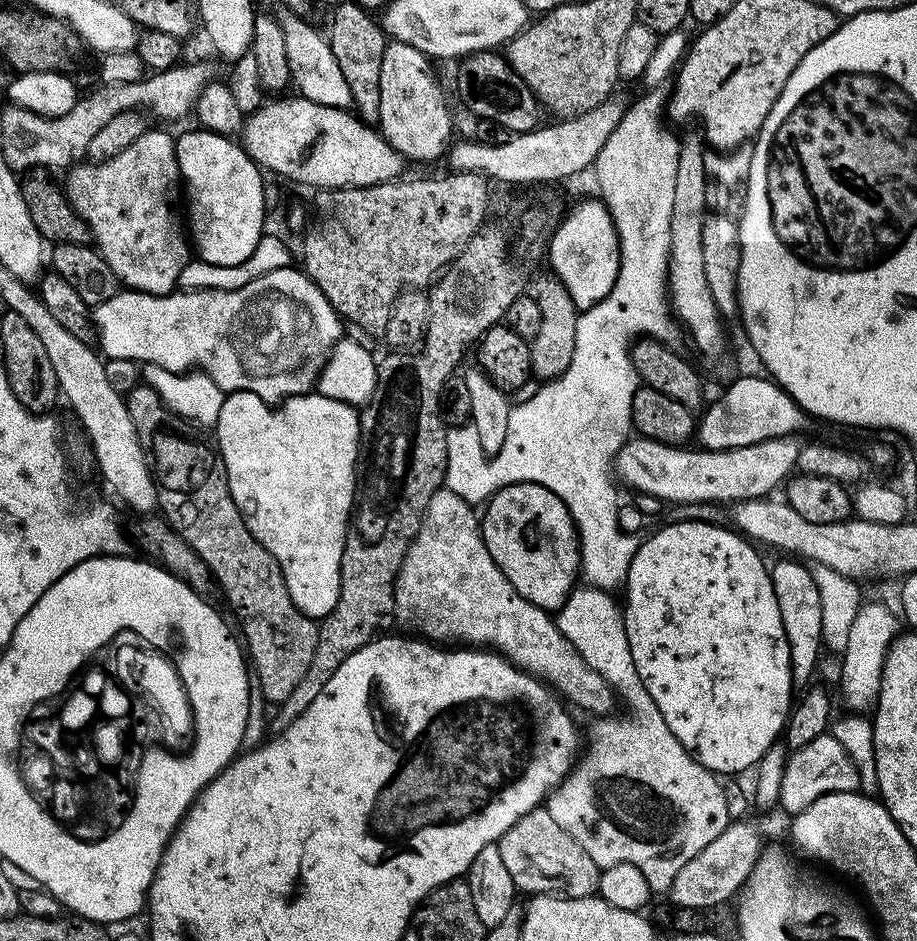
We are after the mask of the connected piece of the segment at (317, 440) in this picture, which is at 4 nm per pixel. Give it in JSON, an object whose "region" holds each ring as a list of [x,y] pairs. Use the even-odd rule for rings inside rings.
{"region":[[[233,392],[225,395],[222,410],[218,414],[218,422],[214,425],[214,444],[224,460],[224,469],[228,475],[230,494],[254,538],[274,554],[278,566],[282,570],[282,578],[286,578],[286,590],[290,590],[290,598],[294,598],[294,606],[302,610],[302,614],[313,618],[323,618],[334,610],[334,602],[338,602],[340,589],[340,563],[344,539],[348,536],[350,517],[354,511],[356,498],[356,455],[360,449],[360,417],[357,409],[351,404],[343,404],[334,398],[326,398],[319,394],[289,396],[279,406],[273,406],[269,401],[258,398],[258,394],[249,392]]]}

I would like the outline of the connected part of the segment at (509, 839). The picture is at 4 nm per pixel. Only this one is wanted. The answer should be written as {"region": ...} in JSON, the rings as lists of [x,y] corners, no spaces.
{"region":[[[547,807],[535,808],[518,818],[518,822],[500,836],[498,843],[502,862],[521,893],[588,897],[599,891],[601,868],[570,834],[566,834],[566,830],[562,830],[562,826],[558,826],[558,822],[554,822],[554,818],[550,818]]]}

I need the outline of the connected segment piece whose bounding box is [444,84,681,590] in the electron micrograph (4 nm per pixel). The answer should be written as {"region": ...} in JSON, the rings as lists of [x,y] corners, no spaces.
{"region":[[[663,84],[647,89],[645,93],[640,100],[640,108],[629,107],[625,111],[619,126],[614,130],[614,134],[610,134],[606,146],[602,146],[602,150],[598,154],[594,165],[596,180],[600,183],[601,193],[599,195],[602,197],[605,207],[608,208],[609,214],[612,215],[613,224],[617,230],[617,240],[620,243],[620,265],[618,266],[617,280],[614,282],[613,288],[593,308],[580,312],[578,334],[574,338],[574,356],[570,366],[566,366],[563,374],[557,376],[555,380],[541,383],[539,385],[540,389],[529,400],[522,401],[520,405],[517,403],[513,407],[510,414],[510,426],[506,426],[506,442],[502,442],[502,450],[498,450],[496,456],[488,457],[485,454],[482,450],[482,442],[478,442],[478,430],[474,430],[474,426],[470,422],[463,426],[448,428],[448,465],[444,475],[444,482],[447,488],[454,494],[458,494],[458,498],[462,498],[467,504],[473,506],[483,505],[499,488],[504,488],[508,484],[541,484],[546,486],[546,490],[558,494],[558,498],[562,498],[566,510],[570,510],[572,520],[576,523],[576,533],[580,536],[580,576],[583,583],[605,590],[616,590],[619,584],[621,587],[627,581],[630,562],[634,562],[634,554],[640,548],[641,542],[639,535],[632,535],[620,528],[619,512],[622,504],[620,500],[616,501],[616,488],[612,485],[616,455],[619,454],[623,444],[628,443],[634,432],[632,426],[632,399],[638,387],[638,377],[632,365],[630,349],[634,341],[641,337],[652,337],[663,342],[671,341],[672,324],[674,325],[674,316],[670,311],[670,297],[666,291],[666,281],[668,278],[668,255],[670,254],[670,210],[674,210],[674,178],[678,178],[678,158],[680,157],[681,141],[664,126],[662,120],[662,118],[664,119],[664,111],[667,109],[668,97],[670,95],[669,87]]]}

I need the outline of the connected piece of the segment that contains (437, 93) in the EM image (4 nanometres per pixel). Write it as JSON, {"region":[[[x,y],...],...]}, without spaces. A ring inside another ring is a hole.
{"region":[[[393,39],[385,43],[382,54],[382,74],[378,78],[380,93],[378,94],[378,131],[394,150],[403,154],[405,161],[412,160],[436,160],[447,153],[453,143],[452,136],[452,112],[448,109],[448,104],[444,101],[444,92],[440,89],[440,84],[436,81],[436,76],[432,73],[432,65],[427,56],[424,56],[412,45],[406,42]]]}

